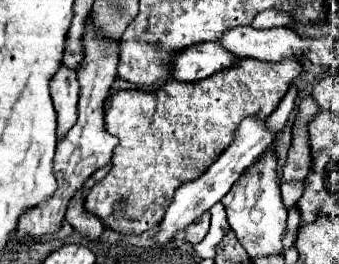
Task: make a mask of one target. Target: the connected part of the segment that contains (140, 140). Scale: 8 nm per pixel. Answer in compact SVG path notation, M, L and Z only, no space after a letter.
M297 56L283 62L237 58L233 66L199 82L173 84L167 80L155 92L115 92L105 124L119 138L119 146L113 152L111 172L89 190L85 208L117 232L141 234L151 230L163 220L175 190L201 176L205 166L231 144L241 120L251 114L269 116L301 72L303 64Z

